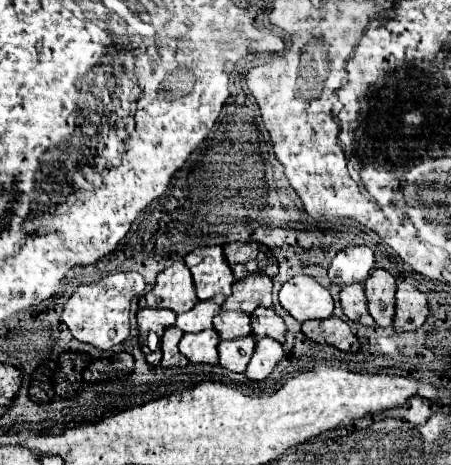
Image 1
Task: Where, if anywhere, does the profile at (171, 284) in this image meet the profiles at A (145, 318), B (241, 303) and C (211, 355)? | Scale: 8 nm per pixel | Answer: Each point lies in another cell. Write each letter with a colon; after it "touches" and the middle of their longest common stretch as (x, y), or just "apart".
A: touches (161, 308)
B: apart
C: apart

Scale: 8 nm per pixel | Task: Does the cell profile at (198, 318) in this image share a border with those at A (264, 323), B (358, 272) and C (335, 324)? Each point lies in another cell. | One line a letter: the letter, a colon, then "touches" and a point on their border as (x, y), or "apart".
A: apart
B: apart
C: apart

